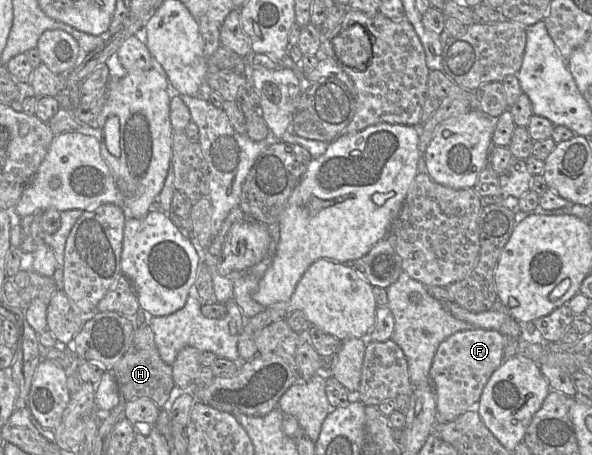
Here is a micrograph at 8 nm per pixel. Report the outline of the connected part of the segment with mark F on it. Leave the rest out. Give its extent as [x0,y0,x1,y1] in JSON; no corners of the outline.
[430,327,507,423]

